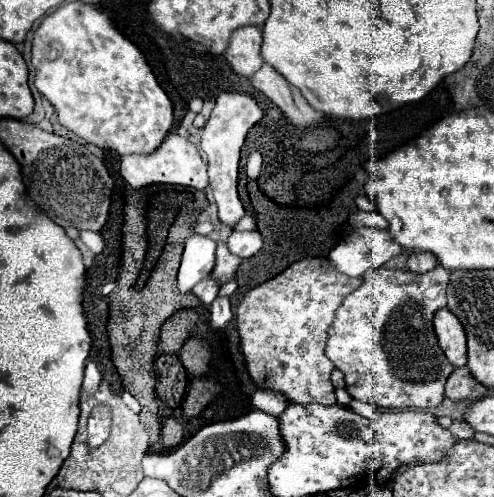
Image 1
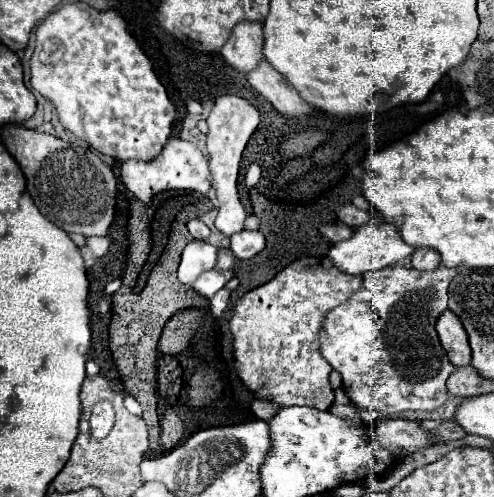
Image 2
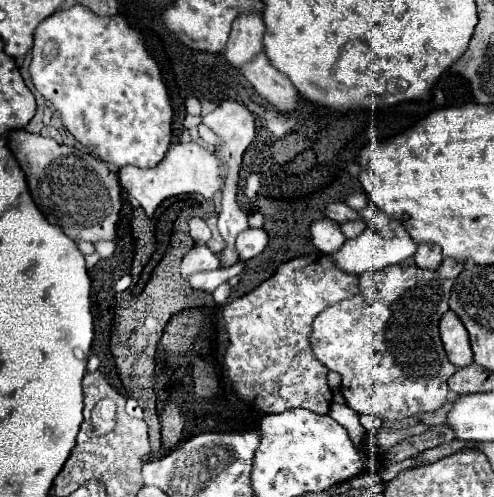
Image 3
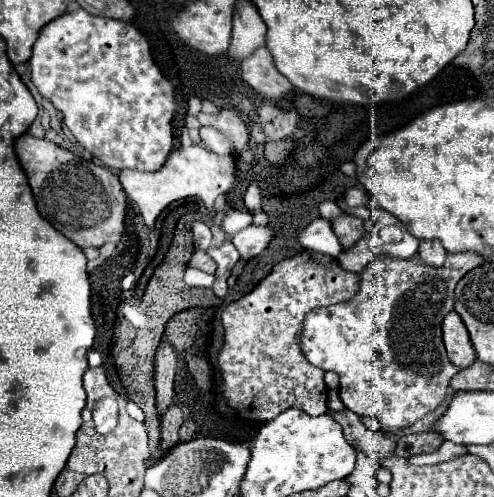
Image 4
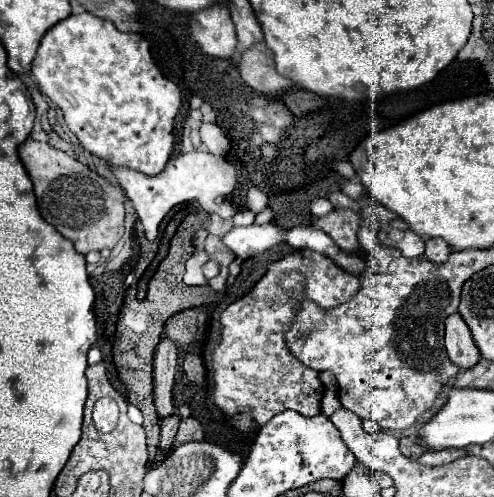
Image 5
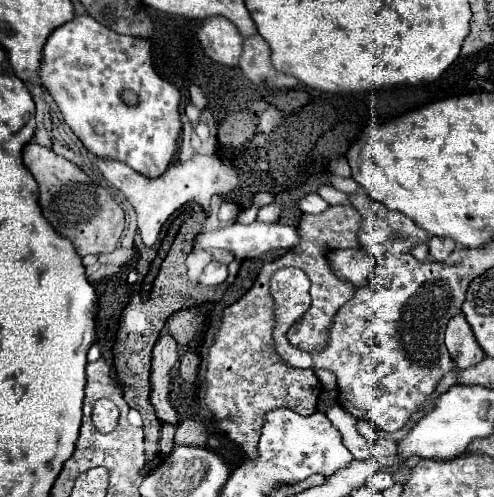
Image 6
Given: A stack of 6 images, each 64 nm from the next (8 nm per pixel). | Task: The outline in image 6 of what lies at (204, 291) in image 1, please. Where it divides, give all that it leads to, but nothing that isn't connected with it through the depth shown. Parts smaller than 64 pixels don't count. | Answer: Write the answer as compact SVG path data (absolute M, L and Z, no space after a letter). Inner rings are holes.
M194 252L194 254L188 254L188 260L186 260L186 266L188 266L188 276L190 276L190 282L198 282L198 276L200 272L204 270L204 266L212 260L212 256L208 252Z

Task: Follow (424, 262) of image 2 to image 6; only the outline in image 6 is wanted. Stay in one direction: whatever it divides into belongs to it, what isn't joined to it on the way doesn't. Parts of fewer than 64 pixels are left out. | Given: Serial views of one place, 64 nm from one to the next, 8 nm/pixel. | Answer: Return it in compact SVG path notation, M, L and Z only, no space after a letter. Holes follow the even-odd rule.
M430 238L428 246L430 246L430 258L442 262L442 260L446 260L454 252L456 242L450 240L450 238Z

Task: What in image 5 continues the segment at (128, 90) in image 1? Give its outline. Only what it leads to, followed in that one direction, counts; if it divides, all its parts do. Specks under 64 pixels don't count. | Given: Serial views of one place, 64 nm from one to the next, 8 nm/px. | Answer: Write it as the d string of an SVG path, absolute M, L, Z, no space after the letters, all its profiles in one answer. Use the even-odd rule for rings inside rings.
M88 12L72 14L52 26L42 38L38 56L32 64L32 76L36 78L40 92L64 112L68 128L88 152L110 164L126 166L148 176L164 170L174 152L174 116L180 110L182 96L180 88L156 68L150 56L150 44L144 36L118 32L112 22L98 20Z

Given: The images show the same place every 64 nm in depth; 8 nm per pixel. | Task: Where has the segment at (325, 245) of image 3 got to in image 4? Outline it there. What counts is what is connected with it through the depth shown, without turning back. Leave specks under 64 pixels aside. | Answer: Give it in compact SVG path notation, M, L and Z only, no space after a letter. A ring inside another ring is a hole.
M318 218L312 224L308 224L304 230L300 230L296 234L296 240L306 250L322 252L322 254L332 256L332 258L338 258L338 254L342 252L342 246L330 228L330 222L324 218Z

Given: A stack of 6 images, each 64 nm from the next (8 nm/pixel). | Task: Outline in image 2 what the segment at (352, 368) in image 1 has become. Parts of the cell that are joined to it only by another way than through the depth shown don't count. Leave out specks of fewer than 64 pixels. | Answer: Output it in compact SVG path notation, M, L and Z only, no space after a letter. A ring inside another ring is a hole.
M402 266L368 272L362 288L324 316L320 328L320 354L342 374L342 388L352 404L382 414L380 418L396 418L410 410L436 410L446 402L446 380L454 372L454 366L440 346L434 326L438 316L446 310L448 286L456 272L456 268L446 266L438 266L432 272Z

